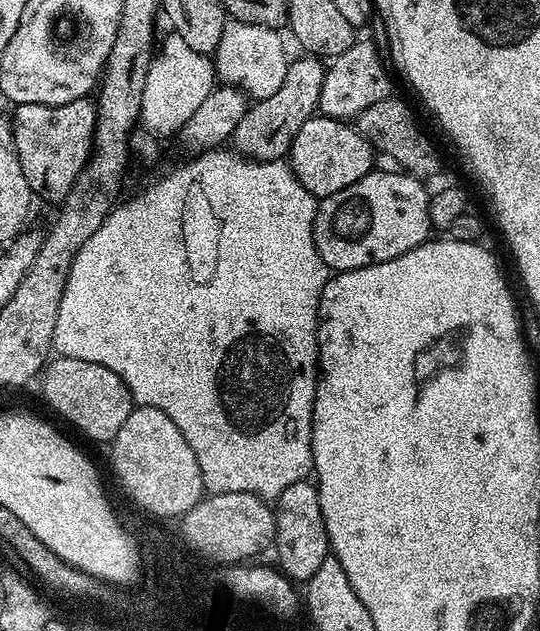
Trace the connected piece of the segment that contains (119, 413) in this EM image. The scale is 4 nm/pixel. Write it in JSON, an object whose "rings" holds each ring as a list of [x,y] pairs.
{"rings":[[[53,358],[42,372],[44,399],[65,419],[73,423],[82,434],[96,443],[111,444],[112,438],[122,429],[126,417],[133,409],[132,394],[128,386],[110,373],[106,365],[94,365],[94,361]]]}

